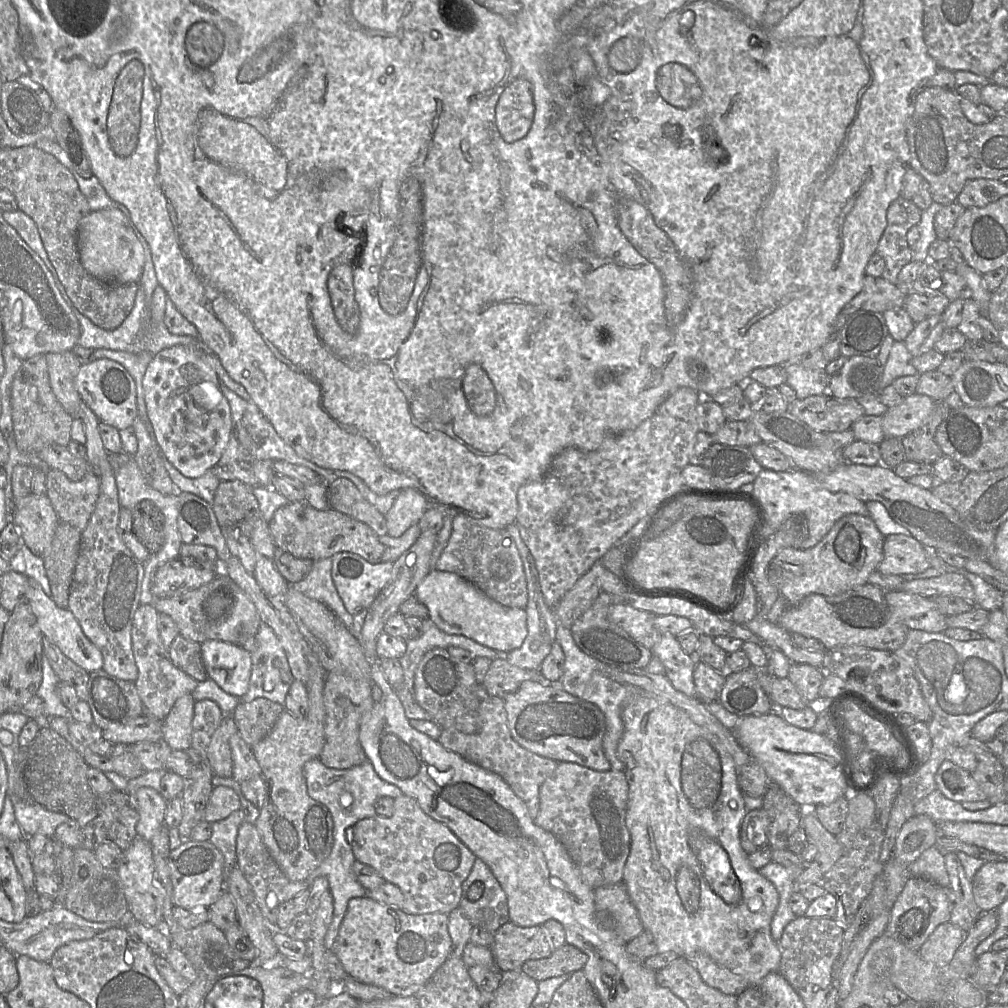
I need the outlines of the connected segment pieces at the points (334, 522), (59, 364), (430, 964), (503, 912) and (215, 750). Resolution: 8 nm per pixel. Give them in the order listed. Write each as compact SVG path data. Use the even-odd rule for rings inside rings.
M289 502L277 509L269 522L269 530L278 551L289 552L300 559L316 561L332 558L341 552L351 552L376 564L381 562L385 550L385 546L379 541L379 536L365 523L331 507L317 510L306 502Z
M73 351L45 354L50 385L57 400L74 418L80 417L83 400L74 379L82 361Z
M364 896L349 900L333 952L348 977L383 988L392 996L412 997L449 958L451 946L448 915L408 914Z
M476 857L473 868L463 882L481 881L485 885L482 897L472 902L467 894L461 896L459 908L474 926L495 933L502 925L510 922L507 896L488 865Z
M225 714L205 753L205 761L214 775L232 777L233 759L230 737L236 732L238 729L232 715Z

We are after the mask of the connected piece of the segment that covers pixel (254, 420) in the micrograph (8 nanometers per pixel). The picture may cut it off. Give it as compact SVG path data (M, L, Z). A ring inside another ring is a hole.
M222 385L222 390L224 395L227 397L230 406L232 427L229 442L217 463L218 466L226 465L232 462L252 463L256 460L284 460L310 468L315 471L328 485L338 478L349 479L358 488L363 497L383 515L385 515L393 506L400 490L393 490L385 495L377 495L364 483L361 478L351 472L323 468L299 456L295 450L279 436L272 424L262 414L252 400L245 400L241 398L225 385Z

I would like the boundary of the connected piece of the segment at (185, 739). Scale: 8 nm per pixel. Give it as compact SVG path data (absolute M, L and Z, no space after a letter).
M191 693L183 695L163 720L163 740L173 750L186 751L191 748L195 703Z

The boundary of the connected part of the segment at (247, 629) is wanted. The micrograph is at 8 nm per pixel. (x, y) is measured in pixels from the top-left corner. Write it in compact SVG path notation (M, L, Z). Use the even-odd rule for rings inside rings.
M220 573L210 583L178 597L156 599L153 605L158 613L170 616L180 635L189 640L200 644L218 640L238 644L251 653L255 650L253 638L262 623L260 614L250 598L226 573Z

